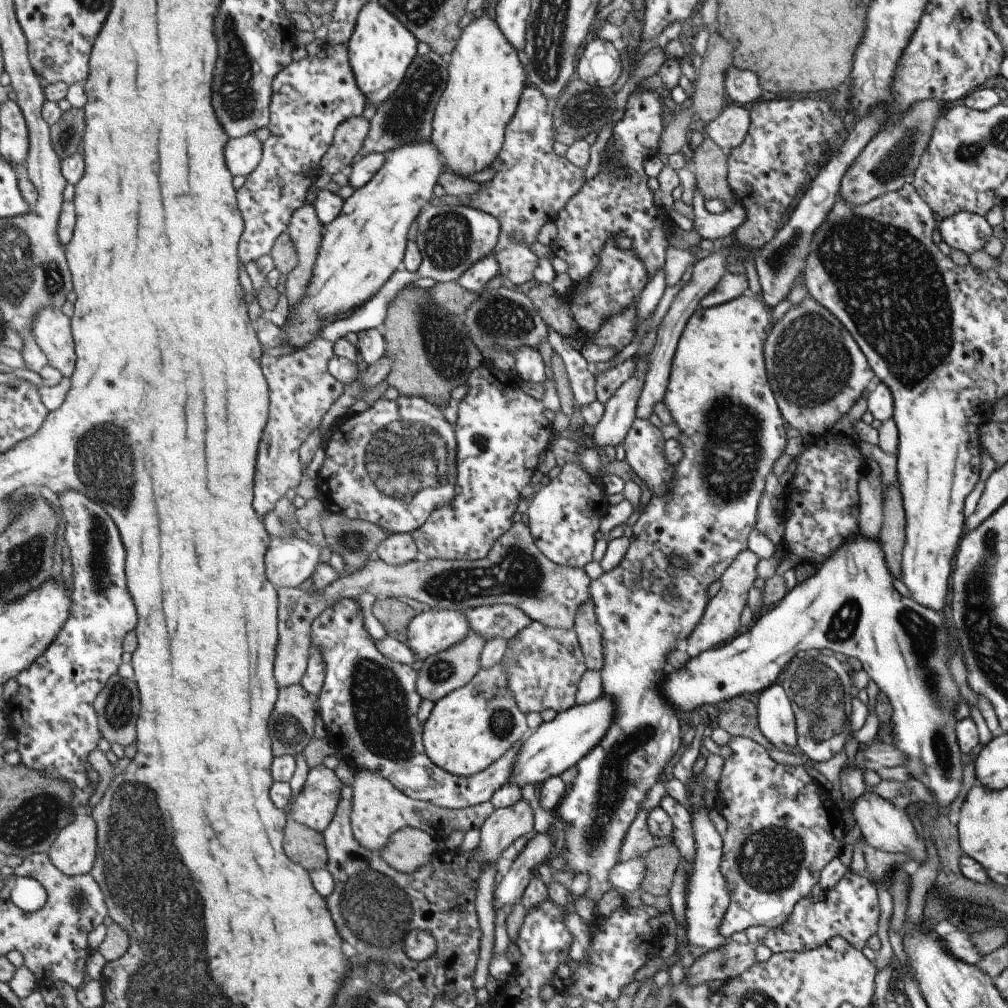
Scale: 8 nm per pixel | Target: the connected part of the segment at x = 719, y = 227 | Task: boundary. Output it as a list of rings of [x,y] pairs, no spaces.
[[[695,186],[691,198],[693,219],[692,228],[699,235],[700,240],[727,238],[731,232],[744,221],[745,211],[738,202],[731,202],[721,214],[708,213],[704,207],[701,191]]]

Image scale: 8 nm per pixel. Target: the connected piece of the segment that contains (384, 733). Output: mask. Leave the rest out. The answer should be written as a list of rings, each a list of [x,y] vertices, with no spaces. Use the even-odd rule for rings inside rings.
[[[356,599],[340,600],[334,607],[320,614],[313,623],[312,643],[314,649],[322,652],[328,670],[326,684],[317,697],[320,714],[328,726],[327,740],[343,754],[344,760],[352,758],[359,768],[381,773],[400,791],[414,799],[453,810],[489,802],[503,785],[510,782],[525,739],[517,741],[515,746],[487,770],[470,777],[457,776],[431,760],[430,755],[425,752],[424,724],[418,717],[424,699],[418,690],[420,672],[415,665],[398,663],[381,654],[374,639],[365,630],[365,620]]]

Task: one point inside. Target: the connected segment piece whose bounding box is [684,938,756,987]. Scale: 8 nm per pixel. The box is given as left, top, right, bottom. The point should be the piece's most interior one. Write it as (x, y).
(729, 961)

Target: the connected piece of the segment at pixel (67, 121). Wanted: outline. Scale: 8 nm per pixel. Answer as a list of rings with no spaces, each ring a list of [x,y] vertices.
[[[72,107],[63,113],[61,120],[52,126],[52,138],[58,154],[67,158],[84,142],[86,133],[85,109]]]

